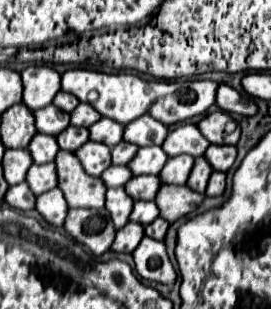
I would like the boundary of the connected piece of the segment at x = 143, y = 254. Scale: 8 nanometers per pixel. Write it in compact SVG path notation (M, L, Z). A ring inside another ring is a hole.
M144 237L134 251L134 263L136 271L142 279L174 285L176 283L176 271L170 263L170 257L166 253L166 245L162 241L154 241L150 237Z

